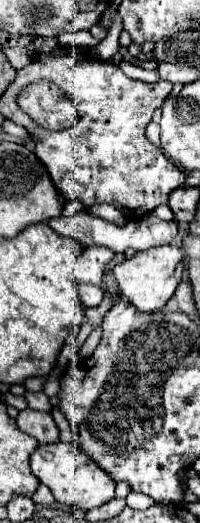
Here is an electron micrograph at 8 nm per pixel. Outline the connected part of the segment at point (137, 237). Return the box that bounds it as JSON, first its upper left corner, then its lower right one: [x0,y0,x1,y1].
[47,210,177,252]

